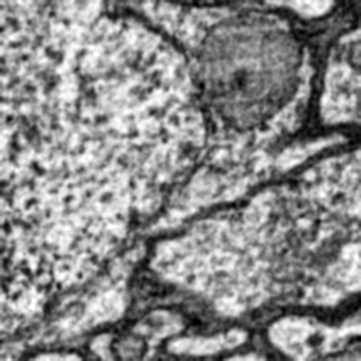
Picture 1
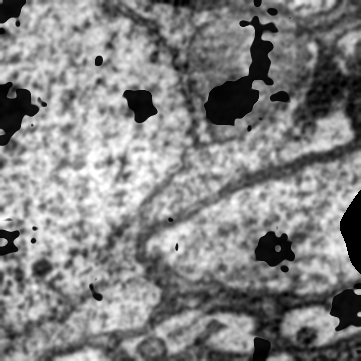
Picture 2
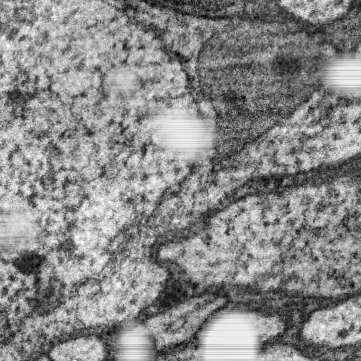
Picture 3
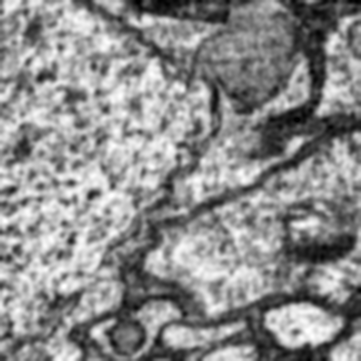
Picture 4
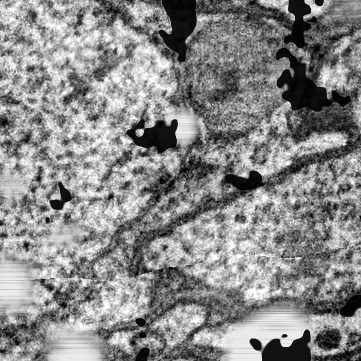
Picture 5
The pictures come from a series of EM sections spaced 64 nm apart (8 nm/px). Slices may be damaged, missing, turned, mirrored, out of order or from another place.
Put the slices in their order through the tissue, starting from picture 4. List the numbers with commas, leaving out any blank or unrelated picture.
4, 1, 5, 2, 3

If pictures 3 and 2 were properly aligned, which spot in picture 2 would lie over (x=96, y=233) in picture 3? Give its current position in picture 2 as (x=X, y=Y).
(x=86, y=227)

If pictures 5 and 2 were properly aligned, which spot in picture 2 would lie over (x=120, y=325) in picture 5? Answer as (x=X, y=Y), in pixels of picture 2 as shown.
(x=118, y=332)

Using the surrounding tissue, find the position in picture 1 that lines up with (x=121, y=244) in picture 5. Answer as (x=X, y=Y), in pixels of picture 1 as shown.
(x=133, y=243)

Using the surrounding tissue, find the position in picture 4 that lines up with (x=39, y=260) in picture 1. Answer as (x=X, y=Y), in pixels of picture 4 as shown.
(x=33, y=275)

